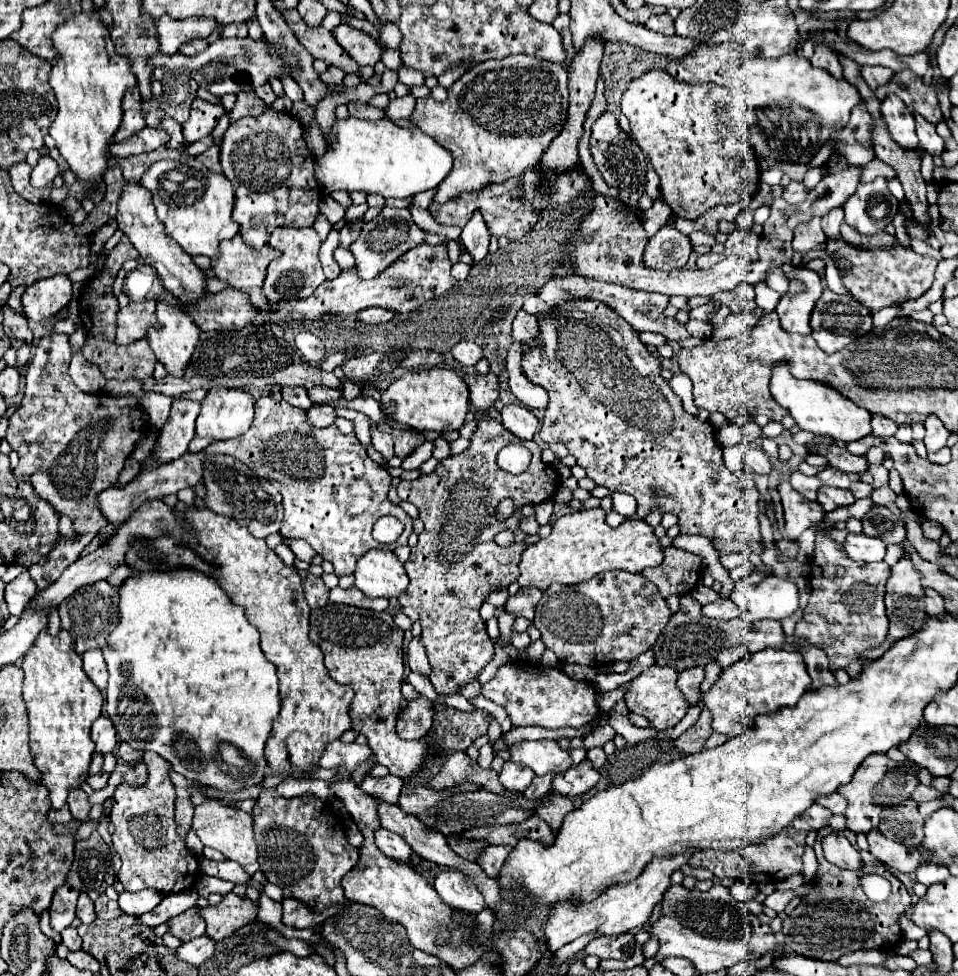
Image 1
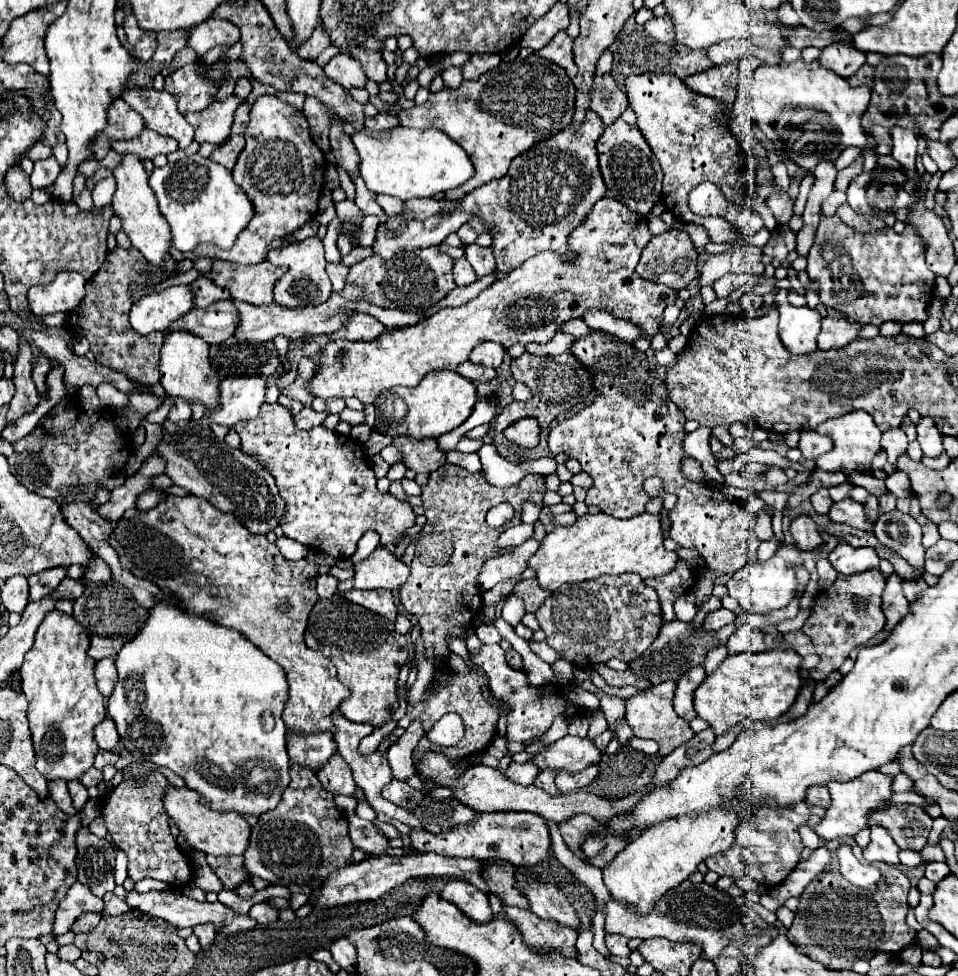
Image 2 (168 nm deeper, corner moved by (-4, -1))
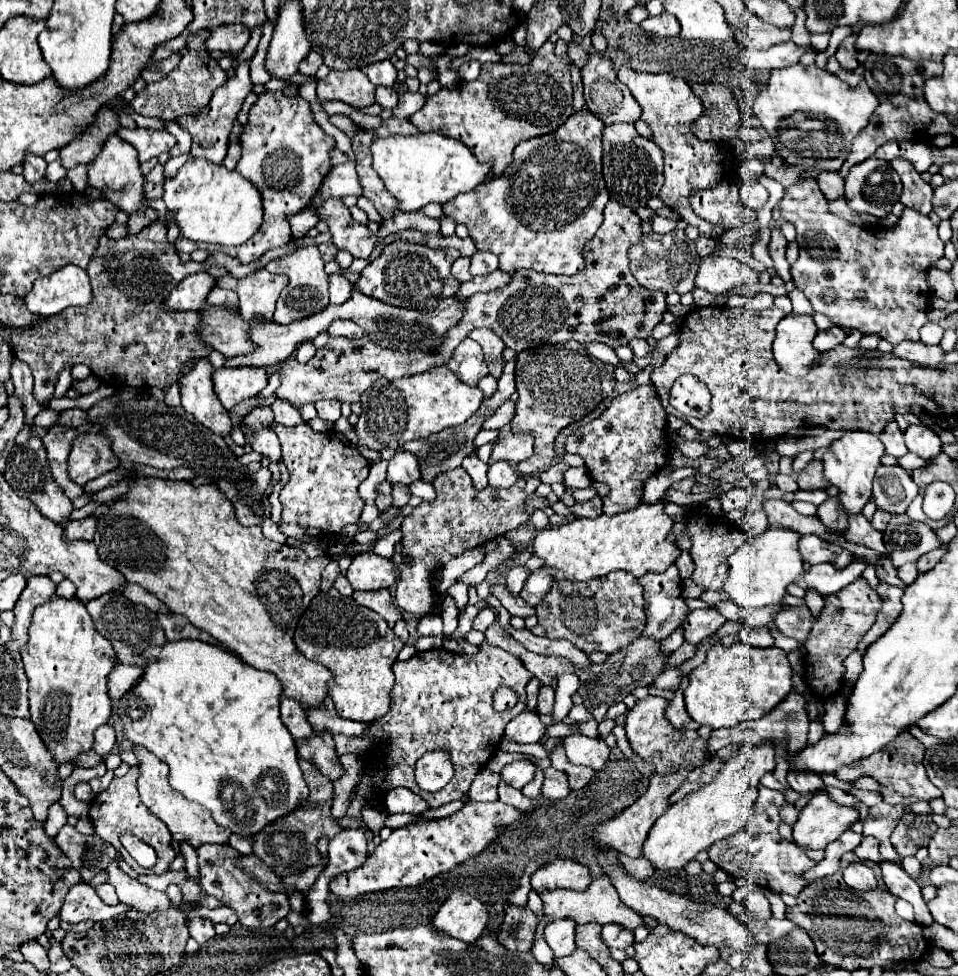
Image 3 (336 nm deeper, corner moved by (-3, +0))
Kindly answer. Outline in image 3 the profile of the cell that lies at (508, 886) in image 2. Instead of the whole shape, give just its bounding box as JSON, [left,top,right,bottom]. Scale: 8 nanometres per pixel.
[499,905,537,951]

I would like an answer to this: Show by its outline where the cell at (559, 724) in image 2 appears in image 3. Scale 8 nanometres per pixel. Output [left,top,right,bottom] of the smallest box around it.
[537,687,555,715]

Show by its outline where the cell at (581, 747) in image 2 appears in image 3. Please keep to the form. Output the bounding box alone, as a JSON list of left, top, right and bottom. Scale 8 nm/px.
[563,733,609,769]

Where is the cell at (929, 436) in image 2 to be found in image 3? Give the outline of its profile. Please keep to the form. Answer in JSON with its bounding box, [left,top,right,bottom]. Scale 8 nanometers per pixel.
[905,425,941,459]

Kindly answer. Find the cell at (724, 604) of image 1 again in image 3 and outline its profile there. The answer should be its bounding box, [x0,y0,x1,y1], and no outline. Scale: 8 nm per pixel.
[683,607,725,645]

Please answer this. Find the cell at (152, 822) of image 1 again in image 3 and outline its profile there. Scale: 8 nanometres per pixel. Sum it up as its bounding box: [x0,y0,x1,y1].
[89,765,175,875]

